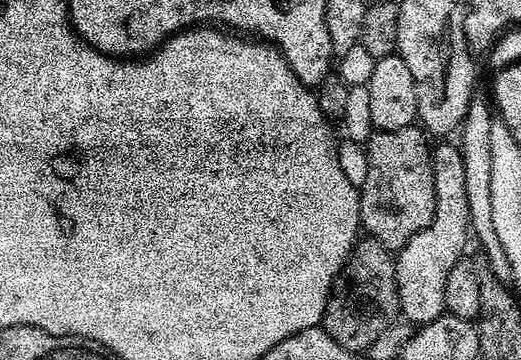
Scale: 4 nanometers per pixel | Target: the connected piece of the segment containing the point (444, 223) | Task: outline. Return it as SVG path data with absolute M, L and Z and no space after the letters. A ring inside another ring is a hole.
M456 144L432 146L433 182L437 192L435 215L419 235L411 235L406 245L396 250L397 290L401 304L400 316L406 322L420 327L446 316L445 292L447 275L451 267L462 260L465 244L471 241L469 208L467 207L467 182L463 172L463 155Z

